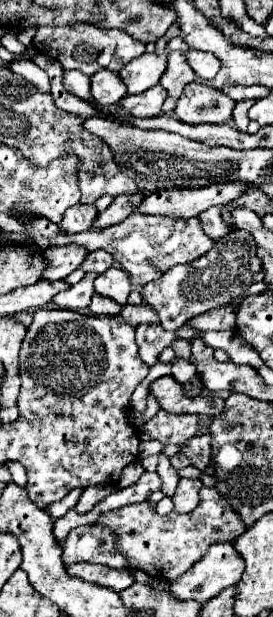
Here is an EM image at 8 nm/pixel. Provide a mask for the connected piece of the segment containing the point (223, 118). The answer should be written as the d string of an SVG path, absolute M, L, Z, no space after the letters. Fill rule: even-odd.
M190 82L184 86L174 112L186 124L224 124L230 120L234 104L224 92L202 82Z

